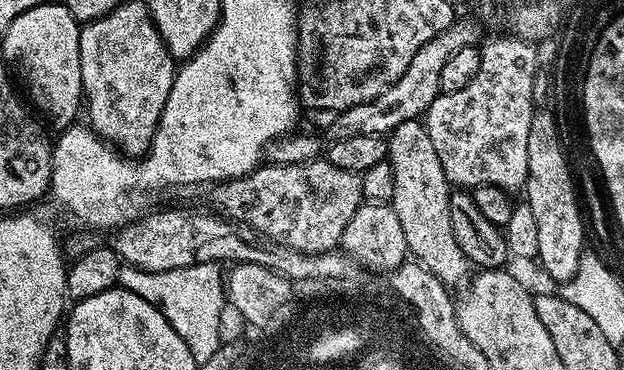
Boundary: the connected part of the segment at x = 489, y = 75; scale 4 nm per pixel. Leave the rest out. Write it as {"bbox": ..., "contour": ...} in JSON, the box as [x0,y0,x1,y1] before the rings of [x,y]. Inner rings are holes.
{"bbox":[427,33,536,193],"contour":[[[506,33],[501,39],[492,39],[480,47],[480,68],[466,89],[458,89],[449,95],[441,93],[430,105],[427,118],[436,120],[429,122],[427,129],[449,184],[460,189],[498,185],[509,193],[516,193],[519,187],[521,190],[527,184],[526,141],[530,137],[530,121],[534,110],[531,94],[535,71],[536,47],[531,42]]]}

